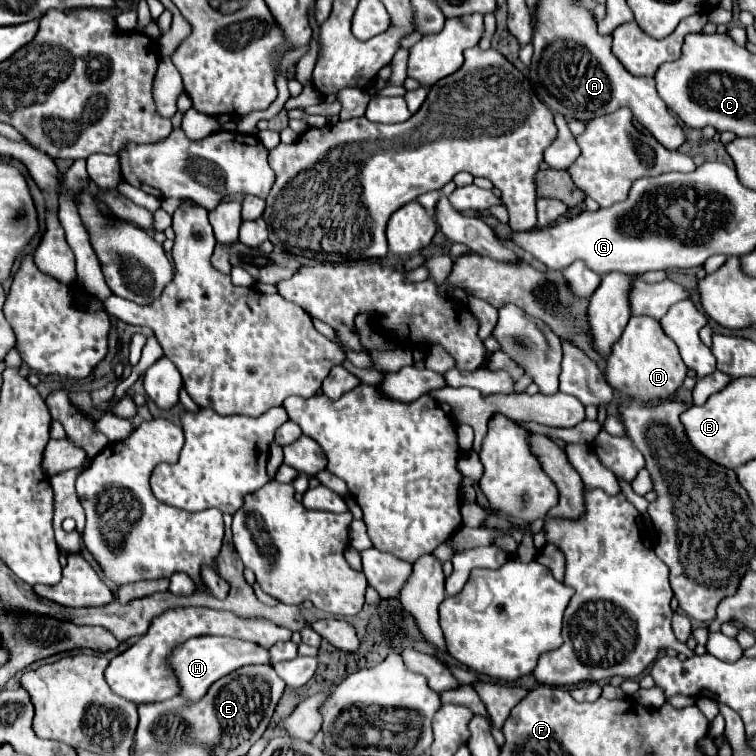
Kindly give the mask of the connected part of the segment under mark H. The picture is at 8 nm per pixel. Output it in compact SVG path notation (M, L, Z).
M196 636L176 646L166 658L166 664L170 666L178 682L178 688L180 688L178 694L190 702L196 702L208 692L208 688L218 678L238 670L240 666L268 664L268 650L254 646L252 642L246 642L246 640L236 640L236 638L226 638L226 636Z

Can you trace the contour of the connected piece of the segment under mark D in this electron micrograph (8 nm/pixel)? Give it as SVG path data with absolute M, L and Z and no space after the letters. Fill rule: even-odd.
M632 316L622 338L612 346L604 376L614 390L630 398L638 398L644 404L654 404L672 398L682 386L686 372L688 366L682 362L678 348L670 342L670 338L666 338L666 334L662 334L658 322L646 316Z

